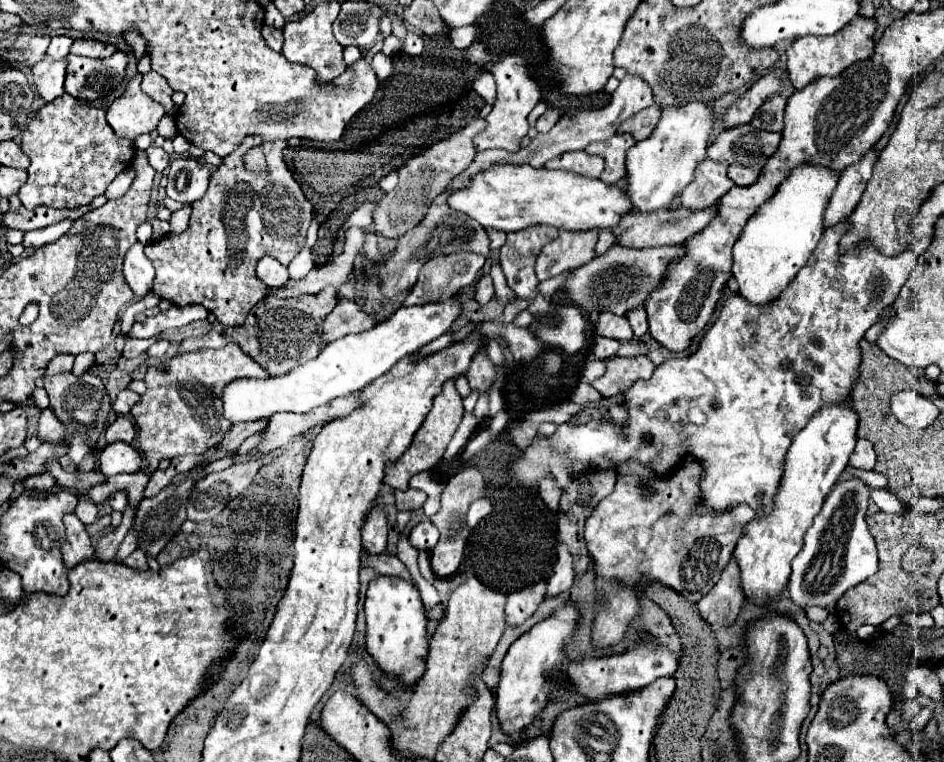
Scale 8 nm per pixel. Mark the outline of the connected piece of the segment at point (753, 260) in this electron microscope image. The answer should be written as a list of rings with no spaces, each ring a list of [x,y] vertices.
[[[816,163],[798,165],[780,183],[776,193],[748,219],[732,247],[732,273],[738,279],[740,293],[748,301],[756,305],[770,303],[806,265],[824,233],[824,213],[838,181],[840,175],[832,167]]]

